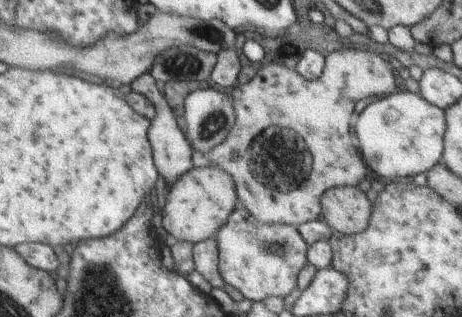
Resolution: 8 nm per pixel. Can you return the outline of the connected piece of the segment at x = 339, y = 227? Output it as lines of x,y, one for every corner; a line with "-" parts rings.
357,186
332,188
321,200
322,216
327,224
340,234
363,233
372,216
372,204

